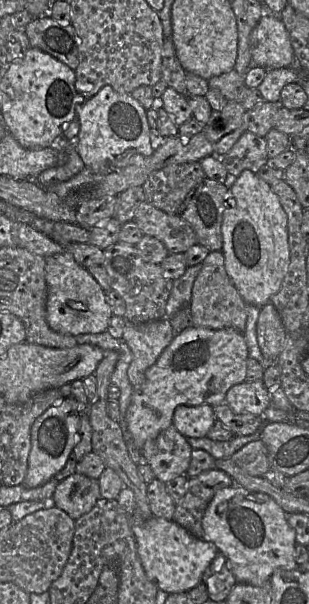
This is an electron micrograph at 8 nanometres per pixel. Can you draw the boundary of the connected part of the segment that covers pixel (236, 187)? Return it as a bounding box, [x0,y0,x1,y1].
[221,170,290,307]

